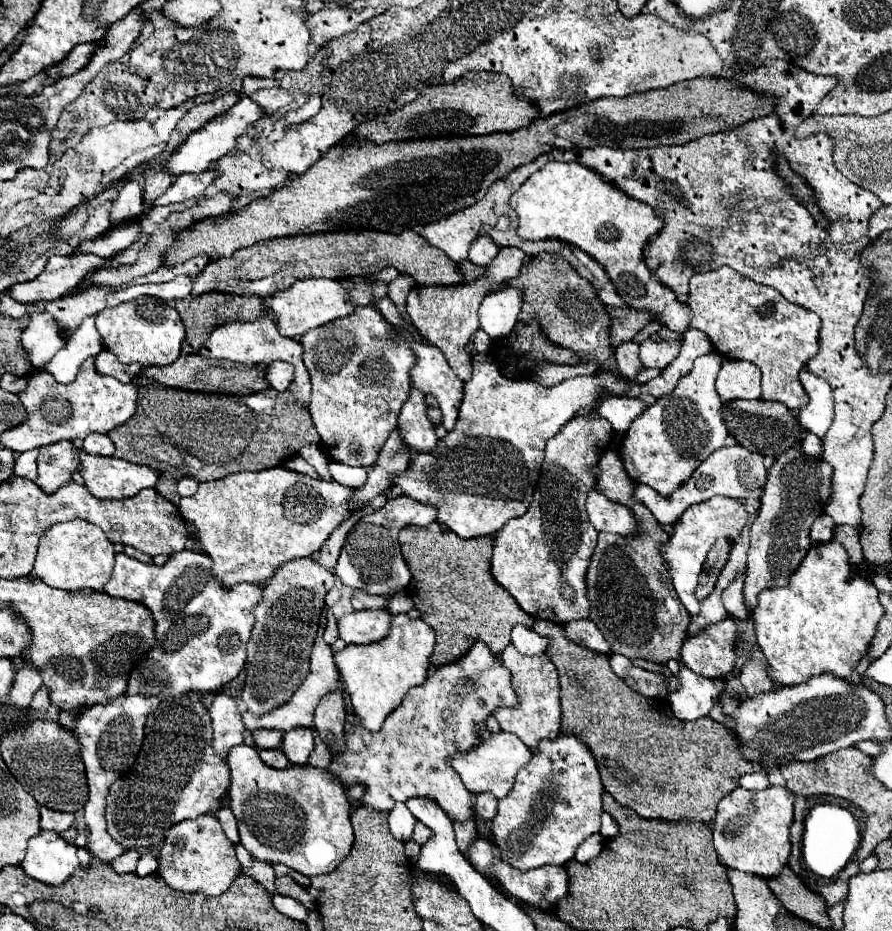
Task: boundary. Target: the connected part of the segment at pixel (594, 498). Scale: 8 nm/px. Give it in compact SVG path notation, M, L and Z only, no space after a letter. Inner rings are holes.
M593 485L587 495L587 513L597 531L617 533L621 537L633 537L639 533L639 519L635 517L635 513L621 503L609 501L597 489L597 485Z

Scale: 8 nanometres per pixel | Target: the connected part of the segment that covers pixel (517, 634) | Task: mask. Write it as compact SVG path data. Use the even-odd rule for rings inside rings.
M515 625L511 631L511 643L523 653L523 655L541 655L545 653L549 641L537 635L533 629L525 625Z

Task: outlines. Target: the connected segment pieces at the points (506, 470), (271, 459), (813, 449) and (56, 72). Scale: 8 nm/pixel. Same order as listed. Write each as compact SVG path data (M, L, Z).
M477 355L473 359L473 377L465 383L465 397L453 431L429 453L411 451L413 465L395 477L393 485L401 489L399 493L437 507L437 521L445 523L461 539L493 535L509 519L521 517L527 511L549 437L573 419L581 407L585 411L593 407L593 399L621 395L625 387L639 387L663 370L643 367L635 379L627 379L621 373L613 375L613 371L597 371L595 375L541 387L533 379L507 379L489 355Z
M159 383L139 385L137 413L127 423L115 427L107 435L115 443L115 457L137 465L153 467L159 473L155 491L161 497L169 499L175 507L181 501L181 497L177 495L177 483L185 475L195 477L199 483L203 483L223 479L237 471L261 471L285 465L291 457L299 453L301 447L319 443L319 435L315 431L309 411L295 401L295 395L291 391L279 393L275 389L265 389L247 397L235 397L217 393L189 393L181 389L163 387Z
M807 433L807 437L803 439L803 443L801 443L801 451L805 451L805 455L811 455L811 457L817 457L817 455L821 455L821 441L819 441L819 437L817 435L813 435L813 433Z
M77 45L77 47L73 47L73 51L71 51L61 63L57 63L57 67L49 67L49 69L45 71L47 77L51 77L51 79L57 81L57 79L61 79L61 77L73 75L75 71L83 69L83 67L87 65L87 61L89 61L93 49L95 49L95 45Z

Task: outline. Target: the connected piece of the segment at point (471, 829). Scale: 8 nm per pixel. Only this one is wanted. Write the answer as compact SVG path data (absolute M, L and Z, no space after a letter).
M469 819L469 823L453 823L453 829L455 829L455 837L457 837L457 845L459 845L459 851L465 853L469 843L477 839L477 829L475 829L475 821Z

